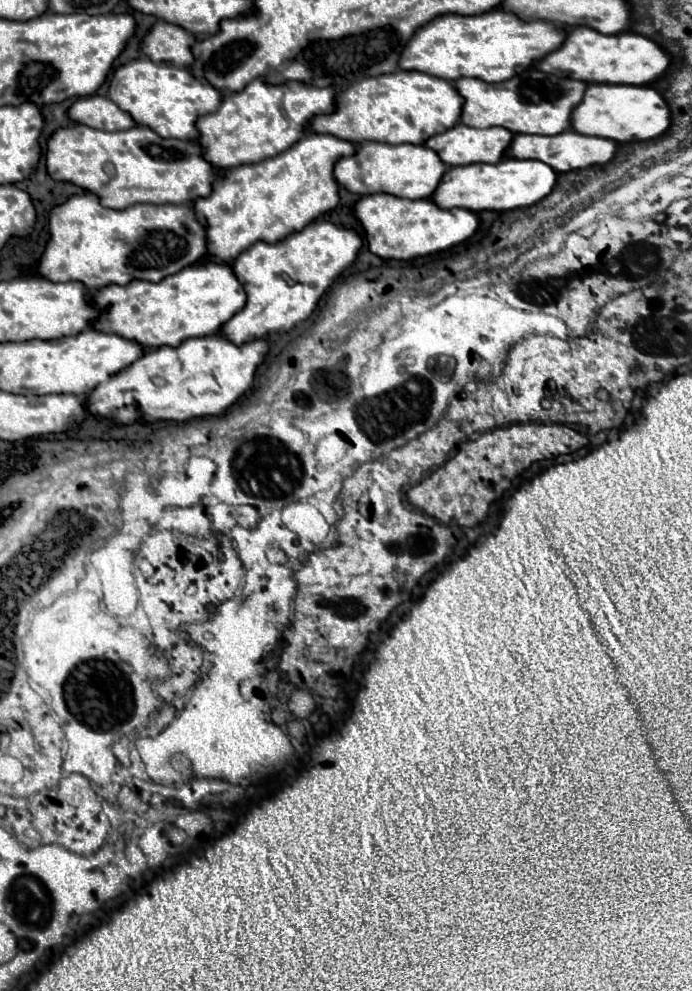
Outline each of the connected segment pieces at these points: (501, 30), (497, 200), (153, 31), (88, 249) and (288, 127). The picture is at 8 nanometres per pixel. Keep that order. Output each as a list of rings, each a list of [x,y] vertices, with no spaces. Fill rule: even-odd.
[[[495,9],[483,15],[441,15],[423,25],[411,37],[411,43],[399,57],[403,71],[423,71],[439,79],[457,81],[461,77],[475,77],[487,83],[507,81],[513,75],[535,65],[547,53],[561,47],[565,31],[547,21],[521,21],[517,15]]]
[[[501,159],[499,163],[475,163],[465,167],[451,167],[439,183],[439,191],[431,195],[439,207],[467,207],[469,211],[509,211],[517,207],[529,207],[547,197],[555,185],[557,173],[541,161]]]
[[[157,21],[143,37],[139,49],[155,63],[189,67],[193,63],[193,43],[195,35],[191,35],[189,31],[165,21]]]
[[[83,193],[83,195],[73,195],[69,197],[65,203],[61,205],[55,205],[51,209],[51,215],[49,215],[49,233],[51,233],[51,239],[47,241],[37,265],[35,265],[35,273],[39,277],[45,277],[45,279],[51,279],[51,281],[67,281],[67,279],[79,279],[79,283],[87,283],[87,287],[91,287],[91,291],[95,289],[101,289],[101,287],[107,287],[107,285],[127,285],[135,279],[143,279],[143,281],[161,281],[163,277],[167,275],[173,275],[177,271],[181,271],[183,267],[189,267],[193,263],[197,263],[203,255],[205,255],[205,229],[197,223],[193,211],[189,205],[147,205],[147,203],[137,203],[137,205],[131,205],[123,211],[115,211],[115,209],[109,209],[109,207],[103,207],[99,203],[99,199],[91,193]]]
[[[255,79],[249,85],[245,85],[243,91],[231,93],[223,97],[223,103],[219,105],[219,111],[205,115],[199,119],[195,127],[199,127],[199,145],[203,147],[203,157],[215,167],[215,169],[231,169],[243,163],[259,163],[263,159],[269,159],[271,155],[283,153],[291,143],[301,139],[305,135],[305,125],[313,115],[319,113],[331,113],[335,101],[333,87],[315,89],[299,83],[285,83],[285,85],[267,85],[265,79]]]

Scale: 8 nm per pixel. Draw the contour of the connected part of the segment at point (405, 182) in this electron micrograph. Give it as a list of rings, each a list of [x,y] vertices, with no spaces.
[[[363,141],[357,147],[359,151],[355,151],[355,155],[335,163],[335,179],[339,179],[339,185],[357,195],[389,193],[407,195],[407,199],[427,199],[447,169],[439,155],[423,145],[387,145]]]

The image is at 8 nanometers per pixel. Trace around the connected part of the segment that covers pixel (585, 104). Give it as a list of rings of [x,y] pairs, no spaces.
[[[587,85],[581,103],[571,113],[571,129],[617,143],[647,141],[669,127],[669,107],[651,87],[637,85]]]

